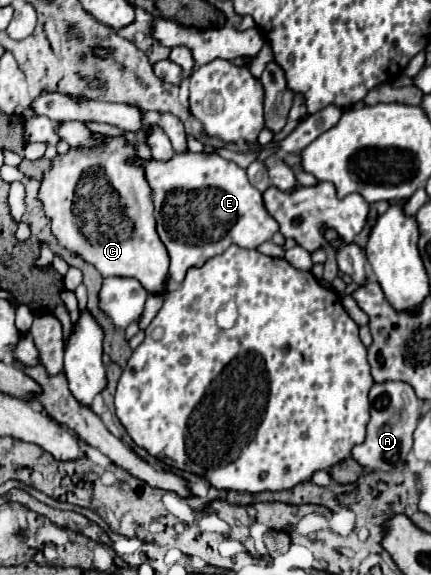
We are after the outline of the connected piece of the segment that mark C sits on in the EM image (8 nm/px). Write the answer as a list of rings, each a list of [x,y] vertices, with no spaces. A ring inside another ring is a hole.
[[[97,135],[97,139],[105,139],[105,145],[99,149],[75,149],[67,155],[59,155],[53,161],[53,169],[41,179],[39,199],[45,205],[45,213],[51,219],[51,227],[55,237],[63,247],[81,255],[87,263],[95,265],[103,277],[133,277],[141,281],[141,287],[149,295],[167,295],[169,293],[169,255],[165,245],[161,243],[155,231],[153,217],[153,201],[151,189],[143,175],[141,167],[129,165],[127,159],[135,155],[135,149],[129,147],[123,137],[105,137]]]

